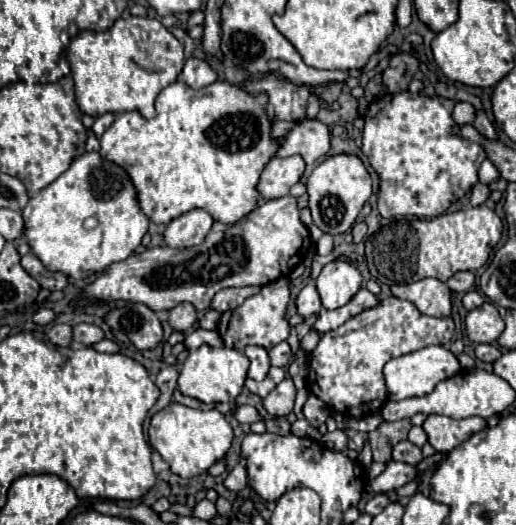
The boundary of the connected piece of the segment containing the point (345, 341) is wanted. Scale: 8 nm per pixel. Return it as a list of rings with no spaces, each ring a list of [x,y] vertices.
[[[387,297],[381,305],[351,317],[341,329],[321,335],[309,357],[311,369],[315,371],[315,383],[319,385],[317,397],[337,413],[351,413],[355,407],[361,407],[361,403],[385,403],[387,389],[383,365],[393,357],[413,353],[427,345],[451,343],[453,329],[455,325],[451,317],[429,317],[423,315],[411,301]]]

